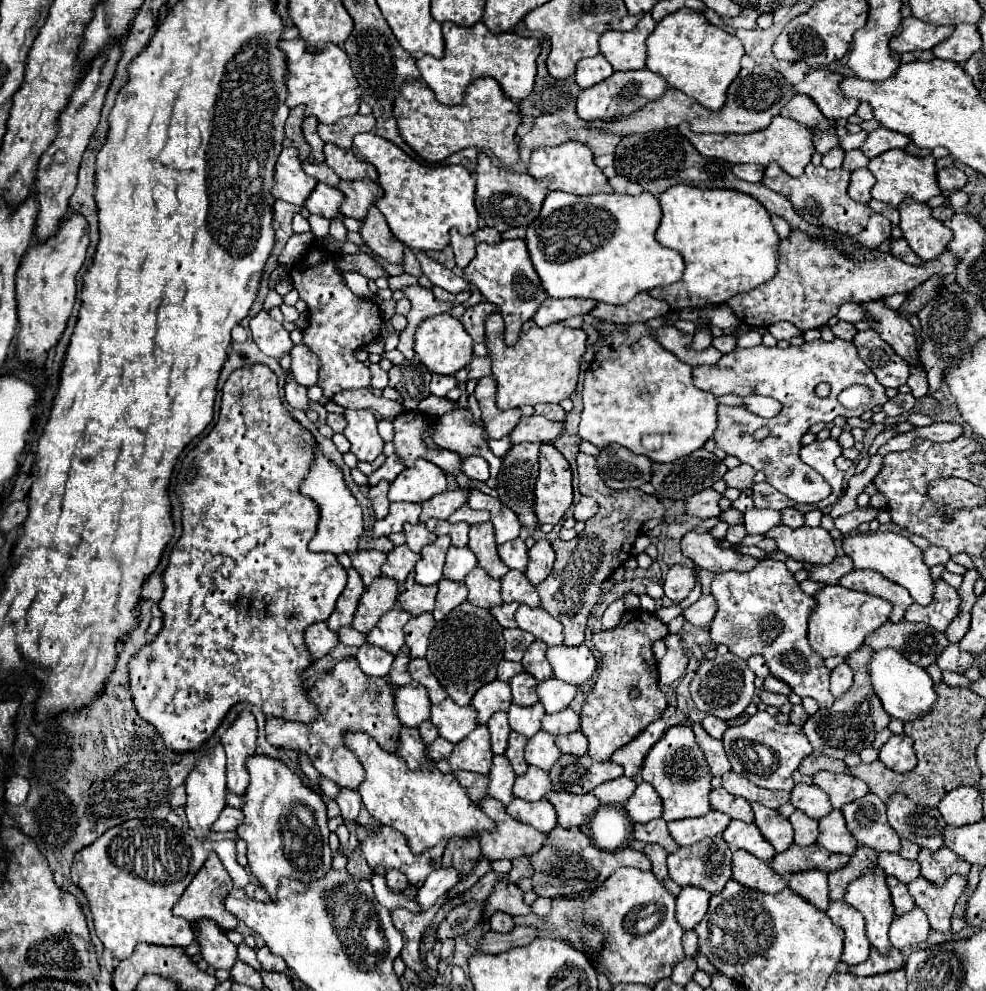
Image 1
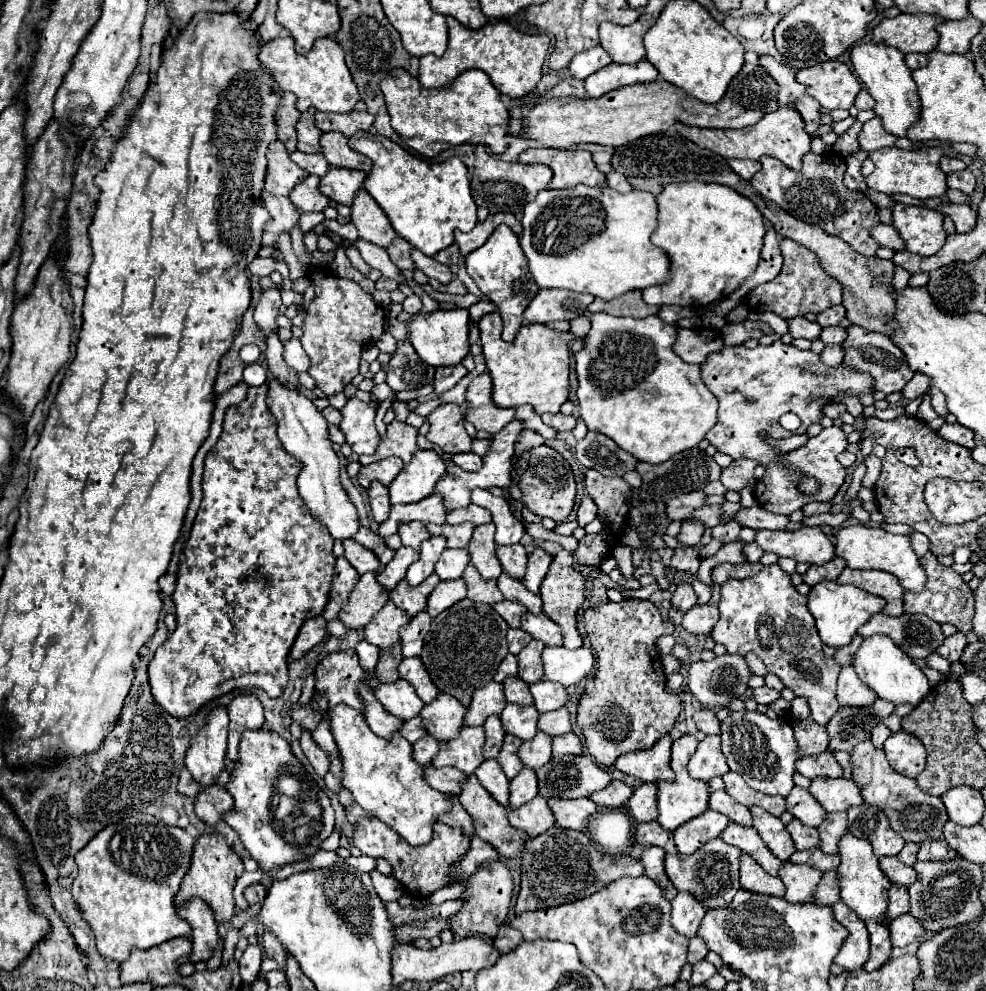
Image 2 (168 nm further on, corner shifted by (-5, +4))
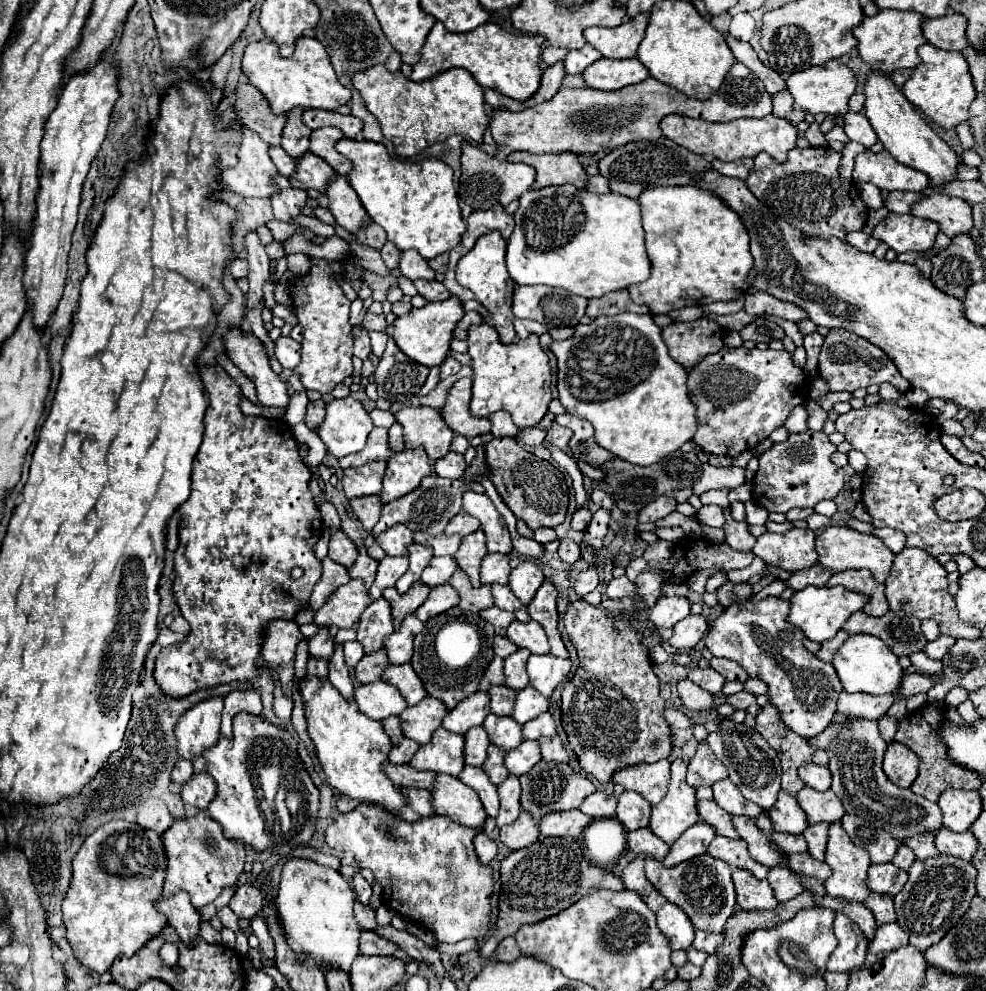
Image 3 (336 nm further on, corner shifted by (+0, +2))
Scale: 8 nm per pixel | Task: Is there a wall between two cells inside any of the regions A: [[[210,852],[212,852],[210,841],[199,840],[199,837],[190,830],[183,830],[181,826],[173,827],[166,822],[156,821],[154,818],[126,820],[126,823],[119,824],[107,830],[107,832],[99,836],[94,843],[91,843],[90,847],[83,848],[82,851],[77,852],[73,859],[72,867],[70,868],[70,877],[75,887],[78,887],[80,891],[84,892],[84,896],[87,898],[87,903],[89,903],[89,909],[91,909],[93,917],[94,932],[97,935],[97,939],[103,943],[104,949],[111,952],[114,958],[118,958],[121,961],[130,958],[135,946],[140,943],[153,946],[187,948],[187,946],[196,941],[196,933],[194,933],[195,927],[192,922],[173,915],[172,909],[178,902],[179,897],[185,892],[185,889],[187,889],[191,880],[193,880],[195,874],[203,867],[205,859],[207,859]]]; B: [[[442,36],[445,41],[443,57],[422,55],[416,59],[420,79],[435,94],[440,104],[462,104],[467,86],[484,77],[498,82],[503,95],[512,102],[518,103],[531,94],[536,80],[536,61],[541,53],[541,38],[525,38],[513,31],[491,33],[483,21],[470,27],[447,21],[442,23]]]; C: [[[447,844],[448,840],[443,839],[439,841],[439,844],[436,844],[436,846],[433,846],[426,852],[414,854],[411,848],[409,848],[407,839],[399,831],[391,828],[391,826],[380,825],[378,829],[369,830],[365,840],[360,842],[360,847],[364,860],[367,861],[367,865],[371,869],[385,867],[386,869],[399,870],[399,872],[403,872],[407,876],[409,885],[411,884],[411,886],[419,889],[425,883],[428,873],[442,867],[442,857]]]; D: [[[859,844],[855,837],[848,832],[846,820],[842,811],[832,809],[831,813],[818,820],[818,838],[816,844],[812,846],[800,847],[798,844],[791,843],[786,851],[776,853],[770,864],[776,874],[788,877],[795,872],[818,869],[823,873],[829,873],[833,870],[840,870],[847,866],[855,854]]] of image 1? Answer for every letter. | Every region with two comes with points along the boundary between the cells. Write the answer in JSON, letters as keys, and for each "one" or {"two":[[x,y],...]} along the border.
{"A":"one","B":"one","C":"one","D":{"two":[[816,842],[825,850],[852,856]]}}

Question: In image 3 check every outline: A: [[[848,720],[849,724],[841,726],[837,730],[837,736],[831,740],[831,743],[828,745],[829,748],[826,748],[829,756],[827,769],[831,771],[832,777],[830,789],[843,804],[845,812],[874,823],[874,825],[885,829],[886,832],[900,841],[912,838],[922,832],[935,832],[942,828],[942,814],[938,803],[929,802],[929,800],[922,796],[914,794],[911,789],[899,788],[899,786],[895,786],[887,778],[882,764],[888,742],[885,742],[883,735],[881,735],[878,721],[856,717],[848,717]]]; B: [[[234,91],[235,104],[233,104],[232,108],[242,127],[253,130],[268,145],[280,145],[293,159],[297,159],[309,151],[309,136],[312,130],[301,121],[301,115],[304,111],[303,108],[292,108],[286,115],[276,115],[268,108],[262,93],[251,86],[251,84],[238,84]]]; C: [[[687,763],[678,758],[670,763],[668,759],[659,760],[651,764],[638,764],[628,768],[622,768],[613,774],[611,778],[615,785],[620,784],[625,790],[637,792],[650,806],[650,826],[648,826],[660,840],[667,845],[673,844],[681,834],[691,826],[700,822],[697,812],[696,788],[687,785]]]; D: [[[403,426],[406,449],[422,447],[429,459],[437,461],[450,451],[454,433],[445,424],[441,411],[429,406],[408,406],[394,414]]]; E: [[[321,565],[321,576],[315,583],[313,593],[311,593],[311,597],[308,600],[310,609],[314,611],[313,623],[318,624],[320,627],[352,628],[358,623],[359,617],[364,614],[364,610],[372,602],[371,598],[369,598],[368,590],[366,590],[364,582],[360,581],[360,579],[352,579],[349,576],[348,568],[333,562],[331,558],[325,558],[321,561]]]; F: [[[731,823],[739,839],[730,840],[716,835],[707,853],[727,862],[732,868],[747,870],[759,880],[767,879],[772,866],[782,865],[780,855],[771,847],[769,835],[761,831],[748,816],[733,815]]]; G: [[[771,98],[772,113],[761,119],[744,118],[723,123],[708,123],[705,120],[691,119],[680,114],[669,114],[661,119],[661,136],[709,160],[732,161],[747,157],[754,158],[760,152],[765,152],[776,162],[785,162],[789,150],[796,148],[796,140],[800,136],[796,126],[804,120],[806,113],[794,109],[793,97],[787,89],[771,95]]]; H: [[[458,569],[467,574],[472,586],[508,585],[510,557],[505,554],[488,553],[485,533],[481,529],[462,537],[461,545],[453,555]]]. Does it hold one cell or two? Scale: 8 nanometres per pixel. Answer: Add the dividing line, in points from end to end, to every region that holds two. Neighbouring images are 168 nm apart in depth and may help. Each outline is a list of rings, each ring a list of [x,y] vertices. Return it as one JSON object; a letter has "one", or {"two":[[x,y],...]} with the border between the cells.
{"A":"one","B":{"two":[[286,115],[282,125],[280,144]]},"C":{"two":[[670,763],[667,789],[663,797],[652,807]]},"D":"one","E":{"two":[[351,579],[339,586],[314,611]]},"F":{"two":[[739,839],[746,844],[748,853],[756,861],[769,868]]},"G":{"two":[[771,113],[788,119],[795,127]]},"H":{"two":[[487,552],[482,557],[479,566],[479,580],[481,584]]}}

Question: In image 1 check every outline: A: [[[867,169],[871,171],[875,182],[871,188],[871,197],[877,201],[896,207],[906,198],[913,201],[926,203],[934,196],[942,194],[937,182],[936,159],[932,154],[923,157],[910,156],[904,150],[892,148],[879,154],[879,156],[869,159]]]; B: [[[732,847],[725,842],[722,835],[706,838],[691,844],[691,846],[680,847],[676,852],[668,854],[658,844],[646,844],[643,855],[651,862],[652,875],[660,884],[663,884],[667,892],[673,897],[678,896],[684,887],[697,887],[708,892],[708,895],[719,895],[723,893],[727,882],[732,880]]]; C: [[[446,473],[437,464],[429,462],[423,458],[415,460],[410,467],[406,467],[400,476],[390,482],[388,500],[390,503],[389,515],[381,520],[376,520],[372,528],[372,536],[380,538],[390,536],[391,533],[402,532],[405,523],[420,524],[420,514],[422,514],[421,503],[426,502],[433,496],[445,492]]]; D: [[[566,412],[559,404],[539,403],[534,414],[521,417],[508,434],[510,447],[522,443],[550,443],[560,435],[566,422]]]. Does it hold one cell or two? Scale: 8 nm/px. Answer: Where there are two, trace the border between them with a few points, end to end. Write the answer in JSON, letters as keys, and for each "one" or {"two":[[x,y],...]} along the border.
{"A":"one","B":{"two":[[668,854],[665,858],[668,875],[681,888]]},"C":{"two":[[390,503],[393,501],[407,501],[419,505]]},"D":{"two":[[534,414],[542,415],[553,422],[562,423]]}}

